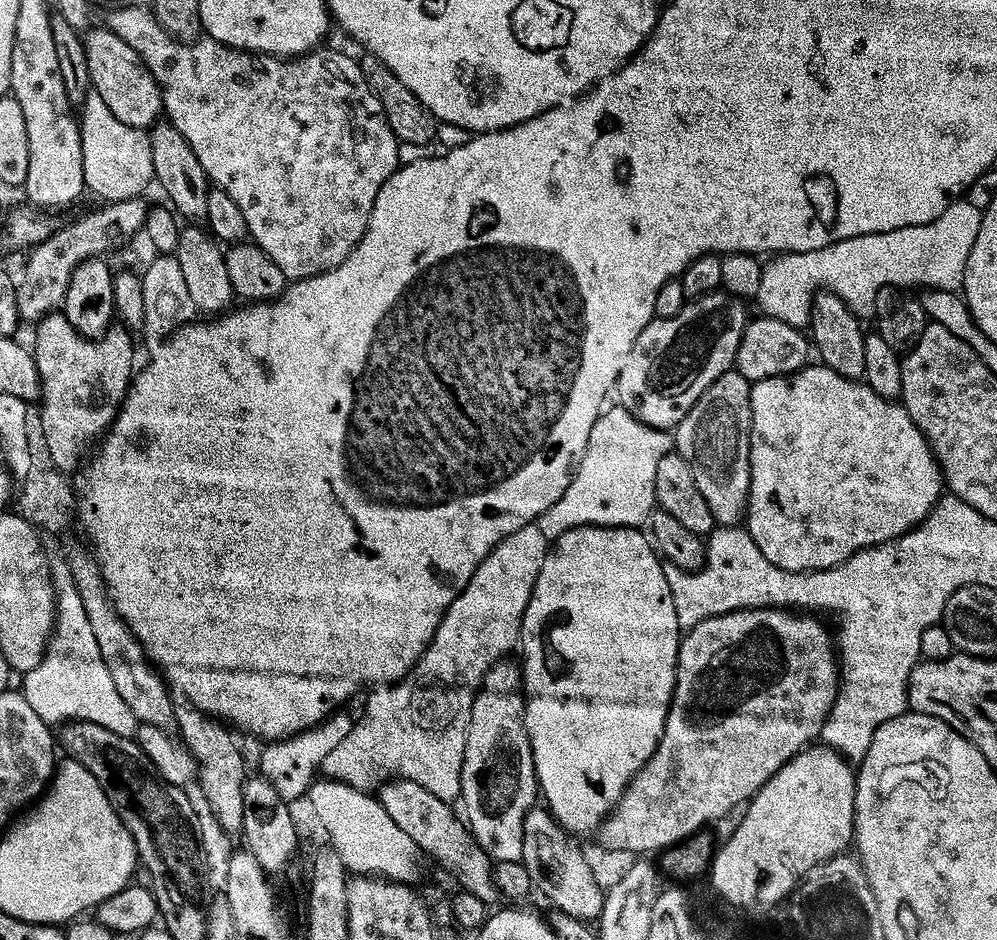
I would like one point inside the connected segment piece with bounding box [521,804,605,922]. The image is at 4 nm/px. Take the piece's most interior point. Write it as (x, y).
(557, 869)

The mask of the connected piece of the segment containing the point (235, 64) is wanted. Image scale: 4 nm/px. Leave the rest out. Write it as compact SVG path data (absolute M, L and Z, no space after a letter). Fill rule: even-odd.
M147 7L116 8L109 14L106 26L114 34L118 34L118 38L122 38L126 46L130 46L140 55L140 61L147 66L160 85L160 97L164 100L162 112L167 123L174 125L178 134L182 134L182 138L190 142L190 150L198 154L198 162L202 162L202 170L208 175L209 181L215 187L221 188L230 198L234 198L238 210L242 210L242 218L246 220L251 243L257 244L271 258L274 266L282 270L285 278L292 282L309 280L311 276L334 270L356 249L368 228L370 210L374 206L374 198L378 198L378 190L382 190L382 186L394 175L401 163L399 143L386 122L382 102L378 102L370 86L366 86L366 78L355 59L351 60L346 53L335 52L332 48L324 48L325 46L295 58L281 58L258 52L242 52L211 38L197 38L185 42L168 33Z

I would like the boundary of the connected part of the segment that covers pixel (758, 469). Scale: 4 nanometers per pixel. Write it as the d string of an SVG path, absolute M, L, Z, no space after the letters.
M816 362L801 368L798 372L755 381L750 390L750 414L754 438L750 442L750 490L746 509L746 527L754 546L758 546L762 554L766 554L766 562L774 562L774 566L787 572L803 574L817 572L823 568L833 568L846 562L863 548L872 548L876 544L884 544L887 540L896 540L899 536L905 536L911 528L922 523L932 513L932 507L940 501L945 491L944 473L940 470L940 463L936 461L932 447L926 442L922 430L914 426L904 405L896 400L887 400L874 394L874 390L868 384L846 378L830 370L825 364Z

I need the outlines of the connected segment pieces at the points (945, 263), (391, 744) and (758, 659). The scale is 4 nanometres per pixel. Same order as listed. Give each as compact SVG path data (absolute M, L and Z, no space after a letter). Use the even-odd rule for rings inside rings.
M961 198L946 206L934 222L922 226L902 226L902 230L846 238L822 250L773 255L769 259L772 261L764 264L755 303L760 303L763 315L804 330L812 319L812 301L821 290L846 302L857 318L870 315L876 291L887 289L896 280L920 280L920 290L937 288L959 293L964 287L970 246L978 238L981 215L981 205Z
M533 522L498 542L498 546L494 546L494 550L486 554L486 558L480 563L478 570L474 570L470 582L466 582L458 598L450 602L427 650L421 654L412 671L395 684L380 686L367 693L368 701L364 704L364 713L360 720L358 716L350 734L346 734L346 738L342 738L342 742L338 742L338 746L334 746L334 750L330 750L326 758L322 758L320 772L327 779L372 790L372 787L375 789L383 785L389 778L399 778L418 782L418 786L426 786L426 790L430 790L434 798L449 802L459 801L466 734L476 691L484 681L484 675L494 665L501 663L511 648L513 651L519 645L524 611L530 602L538 570L542 570L542 562L549 547L550 541L546 534L542 534L539 523Z
M743 608L737 612L723 612L720 616L708 616L681 635L680 649L676 659L676 681L672 691L672 701L666 714L664 729L660 735L660 745L654 754L638 770L638 774L628 783L627 790L620 801L613 806L608 817L598 829L598 837L612 852L636 852L632 854L652 854L677 845L693 833L701 831L711 820L727 814L731 808L739 809L762 787L771 776L791 757L804 751L819 737L820 728L828 717L828 712L836 701L836 690L840 686L838 671L838 652L834 640L828 637L824 624L815 620L815 615L800 610L786 608Z

